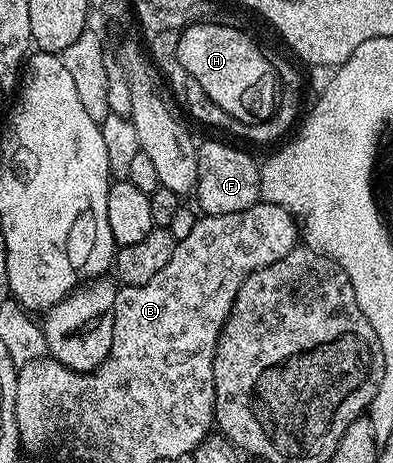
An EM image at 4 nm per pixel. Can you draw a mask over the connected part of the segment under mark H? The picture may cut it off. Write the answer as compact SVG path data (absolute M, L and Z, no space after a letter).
M217 22L192 23L181 32L177 56L183 69L187 69L190 80L198 83L223 113L231 113L231 117L244 123L270 119L279 106L279 83L277 87L272 61L247 32Z

